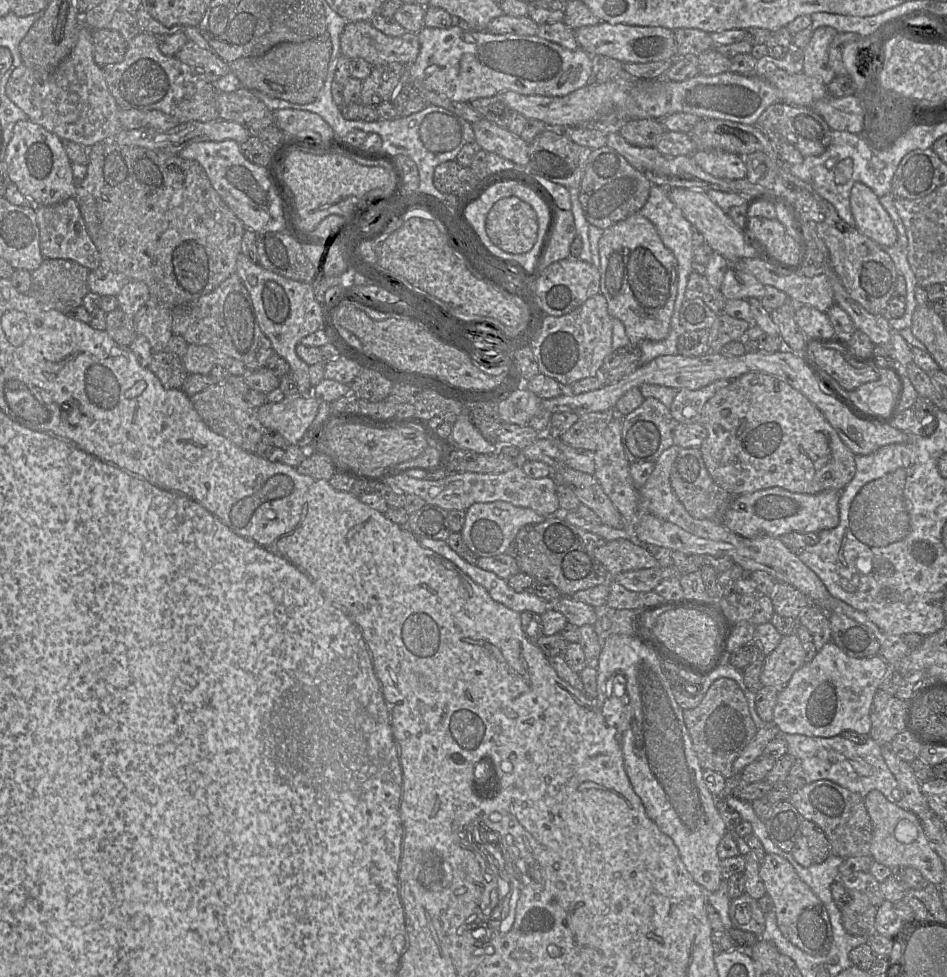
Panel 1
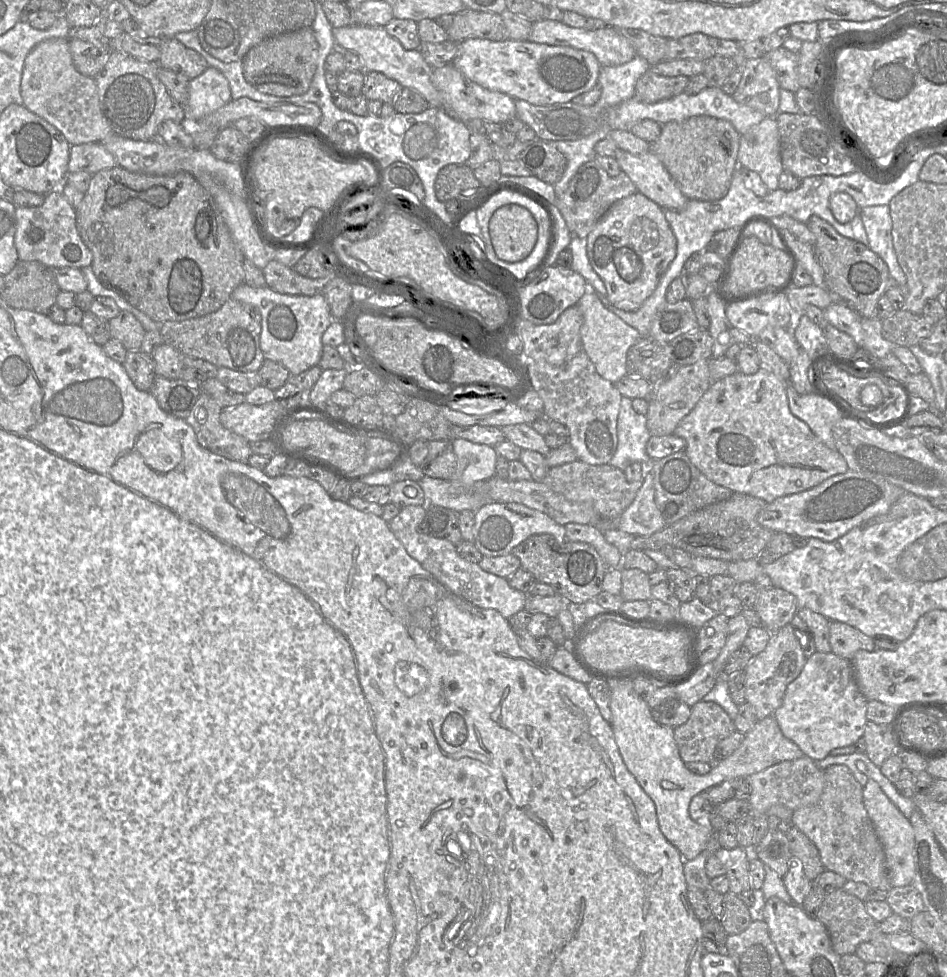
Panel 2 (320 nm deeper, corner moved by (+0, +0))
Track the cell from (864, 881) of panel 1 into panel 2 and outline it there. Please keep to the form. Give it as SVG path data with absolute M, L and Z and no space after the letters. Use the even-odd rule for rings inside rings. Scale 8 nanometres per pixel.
M842 888L826 894L816 918L826 927L839 956L855 954L857 946L870 942L879 928L879 923L868 914L865 902Z

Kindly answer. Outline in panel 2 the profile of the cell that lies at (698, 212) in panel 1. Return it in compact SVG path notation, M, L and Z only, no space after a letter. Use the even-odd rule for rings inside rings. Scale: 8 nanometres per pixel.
M619 150L615 159L620 169L635 184L638 192L663 209L681 211L688 198L680 191L663 163L653 151L631 154Z

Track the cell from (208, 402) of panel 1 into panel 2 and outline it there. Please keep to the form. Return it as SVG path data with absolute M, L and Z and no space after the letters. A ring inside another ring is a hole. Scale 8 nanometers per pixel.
M201 392L185 420L193 428L201 447L229 460L248 463L248 459L252 455L250 443L221 424L220 414L222 410L220 405L211 396Z

